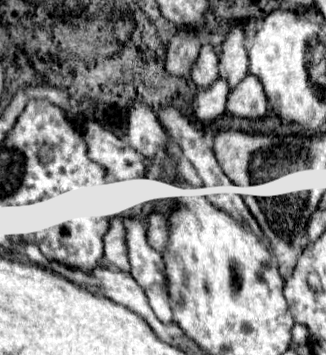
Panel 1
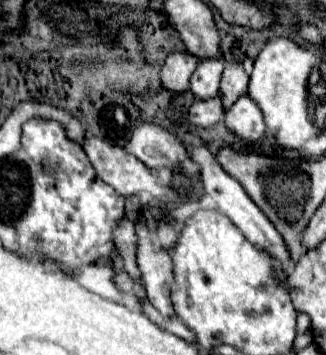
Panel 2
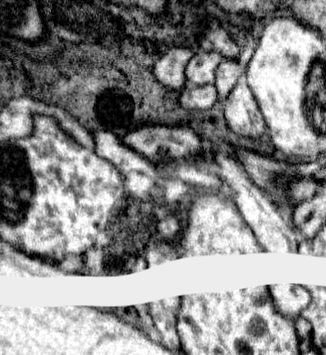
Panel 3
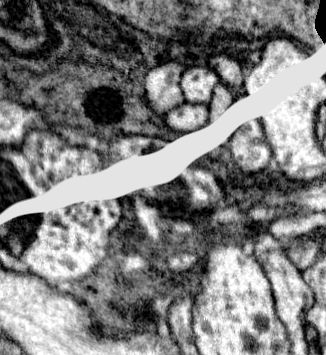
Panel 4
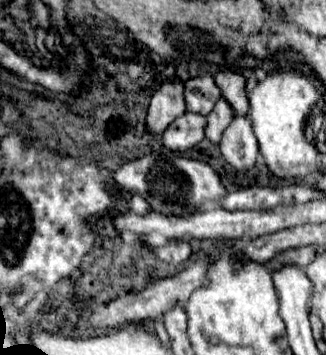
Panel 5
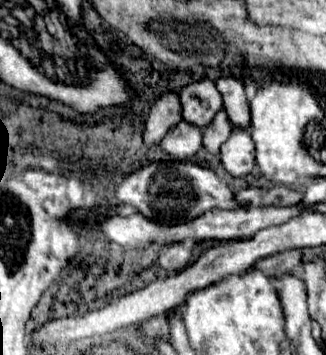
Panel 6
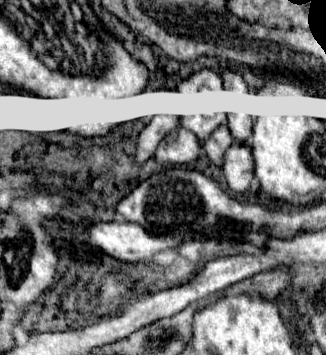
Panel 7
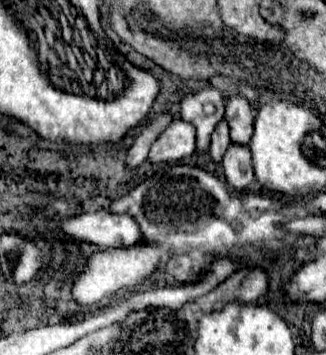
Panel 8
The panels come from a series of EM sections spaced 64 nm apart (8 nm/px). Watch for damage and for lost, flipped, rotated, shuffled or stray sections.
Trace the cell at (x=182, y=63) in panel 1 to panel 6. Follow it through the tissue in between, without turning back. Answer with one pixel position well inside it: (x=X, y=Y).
(x=168, y=111)

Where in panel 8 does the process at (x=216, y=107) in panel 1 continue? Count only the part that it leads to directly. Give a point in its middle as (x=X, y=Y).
(x=178, y=143)

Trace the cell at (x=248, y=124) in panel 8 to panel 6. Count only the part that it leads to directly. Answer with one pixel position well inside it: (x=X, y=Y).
(x=235, y=101)

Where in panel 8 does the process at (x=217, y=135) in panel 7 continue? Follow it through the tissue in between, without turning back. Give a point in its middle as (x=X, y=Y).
(x=221, y=139)

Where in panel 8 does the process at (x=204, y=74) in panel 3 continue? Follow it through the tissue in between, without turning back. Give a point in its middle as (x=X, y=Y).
(x=204, y=108)

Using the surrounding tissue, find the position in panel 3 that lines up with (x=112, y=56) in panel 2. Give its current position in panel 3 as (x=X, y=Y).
(x=112, y=45)

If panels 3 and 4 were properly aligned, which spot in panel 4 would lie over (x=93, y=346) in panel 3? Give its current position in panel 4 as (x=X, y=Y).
(x=105, y=349)

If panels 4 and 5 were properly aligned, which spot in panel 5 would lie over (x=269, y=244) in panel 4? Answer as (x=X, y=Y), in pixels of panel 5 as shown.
(x=268, y=235)

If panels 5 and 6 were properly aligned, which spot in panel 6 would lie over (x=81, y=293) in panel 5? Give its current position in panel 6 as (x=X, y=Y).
(x=81, y=296)

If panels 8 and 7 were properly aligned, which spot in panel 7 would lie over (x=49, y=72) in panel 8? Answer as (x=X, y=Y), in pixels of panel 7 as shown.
(x=46, y=55)

